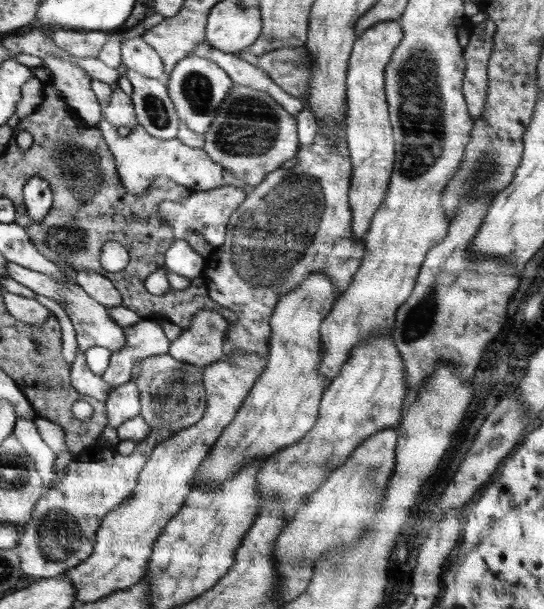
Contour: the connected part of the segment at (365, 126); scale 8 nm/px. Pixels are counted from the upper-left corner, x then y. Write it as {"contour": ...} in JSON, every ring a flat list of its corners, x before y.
{"contour":[[399,19,372,25,356,40,348,61,346,94,346,140,352,160,349,190,351,230,356,240,363,240,374,213,384,203,395,162,395,142,385,95,385,68,394,49,403,39]]}

